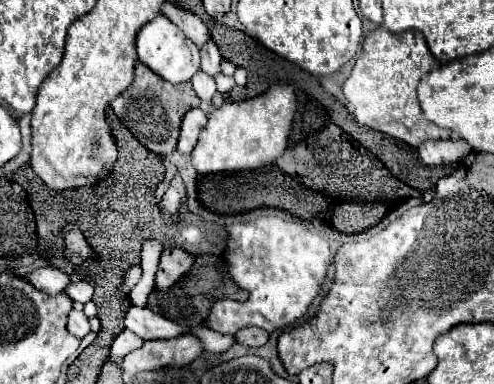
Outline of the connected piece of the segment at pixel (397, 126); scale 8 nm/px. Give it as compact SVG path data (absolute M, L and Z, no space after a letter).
M378 27L366 35L362 53L358 55L352 73L344 83L348 109L360 125L396 137L410 147L418 147L428 139L450 139L450 131L438 129L424 117L416 99L416 87L422 75L434 69L438 69L438 61L430 53L422 33L406 31L394 35L388 29Z

